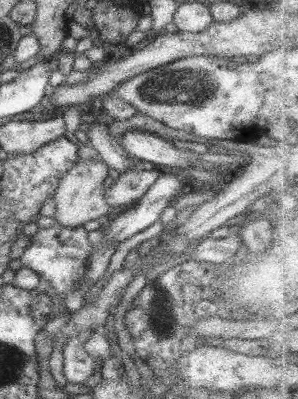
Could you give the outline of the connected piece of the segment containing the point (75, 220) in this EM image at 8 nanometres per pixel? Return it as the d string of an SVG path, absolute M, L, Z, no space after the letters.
M77 158L73 162L71 168L60 178L52 196L55 205L52 219L55 220L57 227L73 228L95 219L104 221L113 214L111 206L103 198L103 180L108 176L108 168L109 166L101 158L97 160Z

